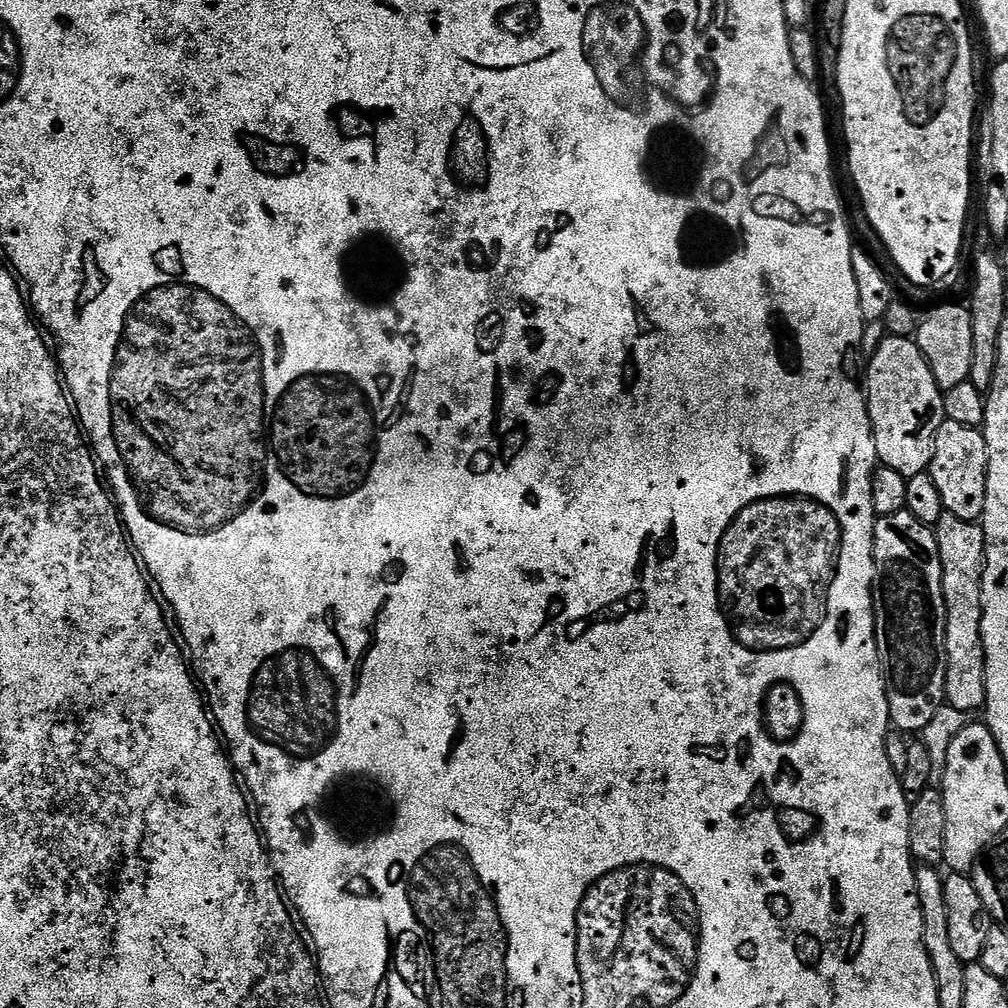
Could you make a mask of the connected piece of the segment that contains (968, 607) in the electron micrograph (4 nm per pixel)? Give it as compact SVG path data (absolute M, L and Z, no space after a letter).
M945 512L934 525L942 562L942 590L946 602L946 704L975 714L986 702L986 654L982 642L982 578L984 577L984 529L975 520L963 520Z

